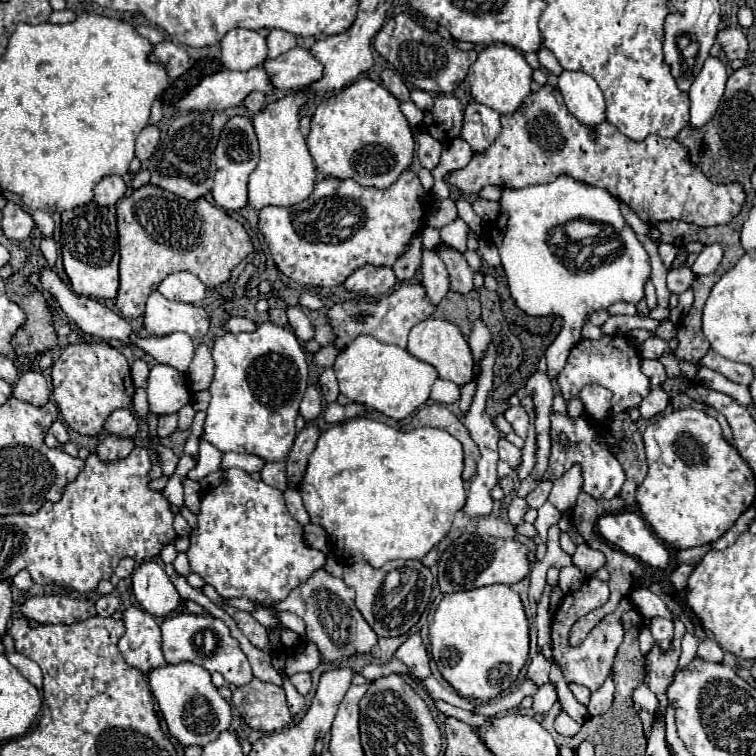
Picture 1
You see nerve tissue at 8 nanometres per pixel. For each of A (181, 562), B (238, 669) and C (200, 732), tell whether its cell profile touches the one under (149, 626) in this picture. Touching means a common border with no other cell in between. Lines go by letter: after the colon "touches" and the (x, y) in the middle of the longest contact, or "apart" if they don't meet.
A: apart
B: touches (161, 642)
C: touches (155, 668)

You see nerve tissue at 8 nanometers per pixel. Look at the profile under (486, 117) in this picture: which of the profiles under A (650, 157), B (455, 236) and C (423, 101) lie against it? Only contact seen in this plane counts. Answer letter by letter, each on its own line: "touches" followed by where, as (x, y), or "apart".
A: touches (494, 139)
B: apart
C: apart

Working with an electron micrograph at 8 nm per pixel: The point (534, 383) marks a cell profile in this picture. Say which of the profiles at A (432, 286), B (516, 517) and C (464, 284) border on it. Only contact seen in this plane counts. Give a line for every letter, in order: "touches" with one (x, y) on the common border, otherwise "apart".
A: apart
B: touches (519, 496)
C: apart

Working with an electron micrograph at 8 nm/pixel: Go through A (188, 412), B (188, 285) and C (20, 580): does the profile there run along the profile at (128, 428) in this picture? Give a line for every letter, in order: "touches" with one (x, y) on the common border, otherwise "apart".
A: apart
B: apart
C: apart

